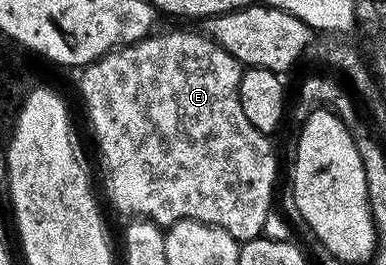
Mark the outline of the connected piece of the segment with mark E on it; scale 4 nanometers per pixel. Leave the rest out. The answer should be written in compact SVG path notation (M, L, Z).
M170 29L167 33L151 32L149 37L145 37L142 41L137 41L134 45L123 45L120 49L114 49L110 53L106 53L99 61L93 61L81 70L82 78L78 81L78 89L82 92L82 101L86 104L86 113L90 116L90 125L94 128L94 137L98 140L98 149L102 152L102 157L106 160L106 173L110 176L110 193L114 196L114 205L122 213L131 213L129 216L134 219L149 219L155 221L157 225L169 227L175 225L177 221L199 221L205 225L215 225L224 231L228 231L228 235L232 235L240 243L252 240L255 237L263 236L266 220L272 215L270 204L274 201L274 180L278 177L278 161L274 158L274 149L270 146L271 138L260 132L252 123L248 123L248 115L244 115L244 107L240 103L240 79L244 72L244 66L224 49L222 45L217 45L211 37L207 37L205 32L198 31L193 33L190 29Z

